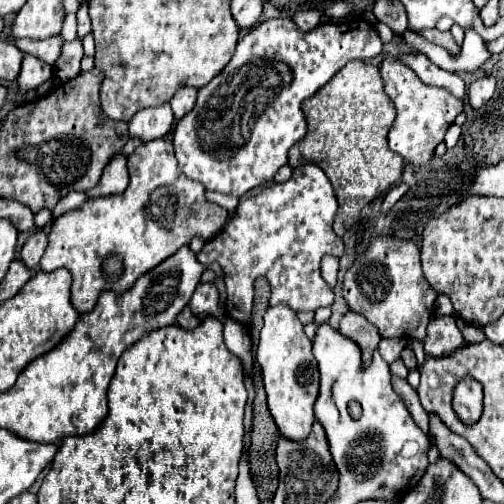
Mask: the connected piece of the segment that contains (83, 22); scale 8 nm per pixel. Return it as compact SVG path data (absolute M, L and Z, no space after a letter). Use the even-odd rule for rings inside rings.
M81 3L79 11L77 11L77 33L79 37L85 37L91 31L91 19L89 19L89 5Z

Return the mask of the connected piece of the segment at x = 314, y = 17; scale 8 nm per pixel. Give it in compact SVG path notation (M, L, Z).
M307 9L307 11L299 11L293 17L293 21L301 31L311 31L321 23L321 17L323 17L323 13L319 9Z

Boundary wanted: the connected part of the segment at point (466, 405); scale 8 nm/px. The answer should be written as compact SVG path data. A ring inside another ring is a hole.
M461 379L455 387L453 403L459 419L473 423L483 411L483 389L475 379Z

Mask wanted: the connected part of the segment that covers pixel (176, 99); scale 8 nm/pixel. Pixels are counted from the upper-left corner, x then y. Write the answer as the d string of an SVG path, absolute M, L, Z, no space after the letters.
M185 85L185 87L179 87L179 91L173 95L169 103L173 107L173 115L181 119L185 113L189 113L195 107L195 101L197 101L197 89Z

